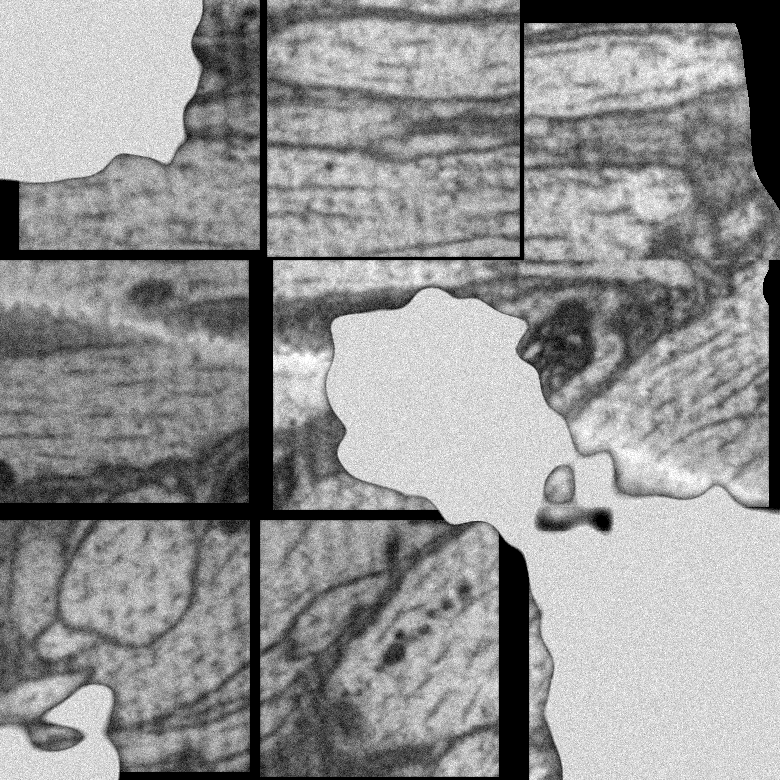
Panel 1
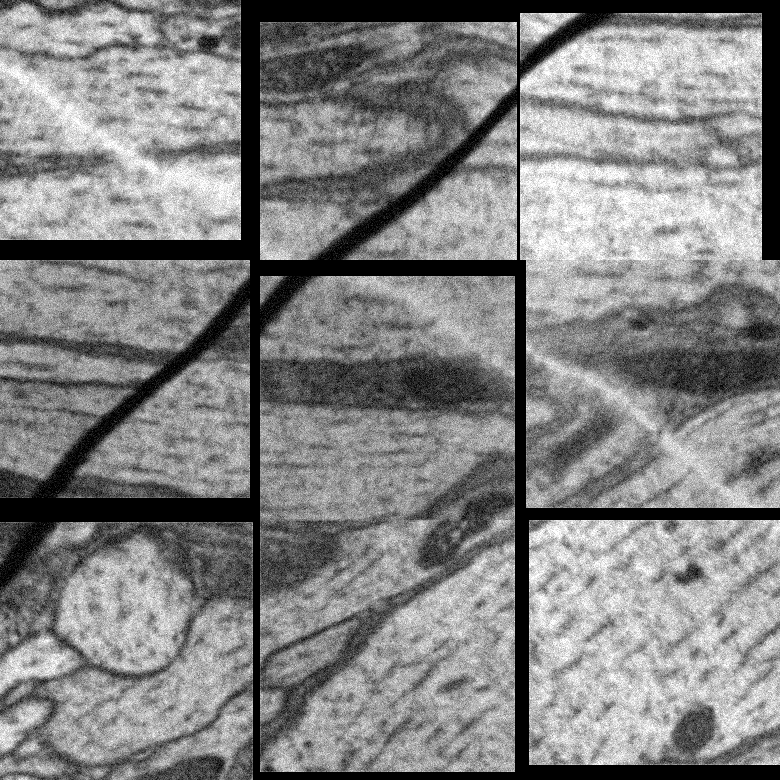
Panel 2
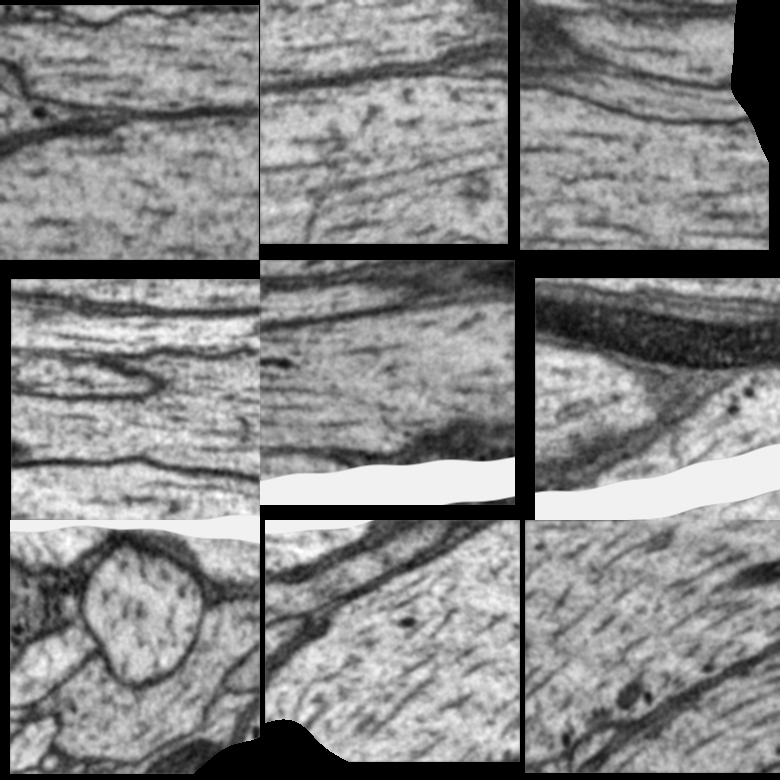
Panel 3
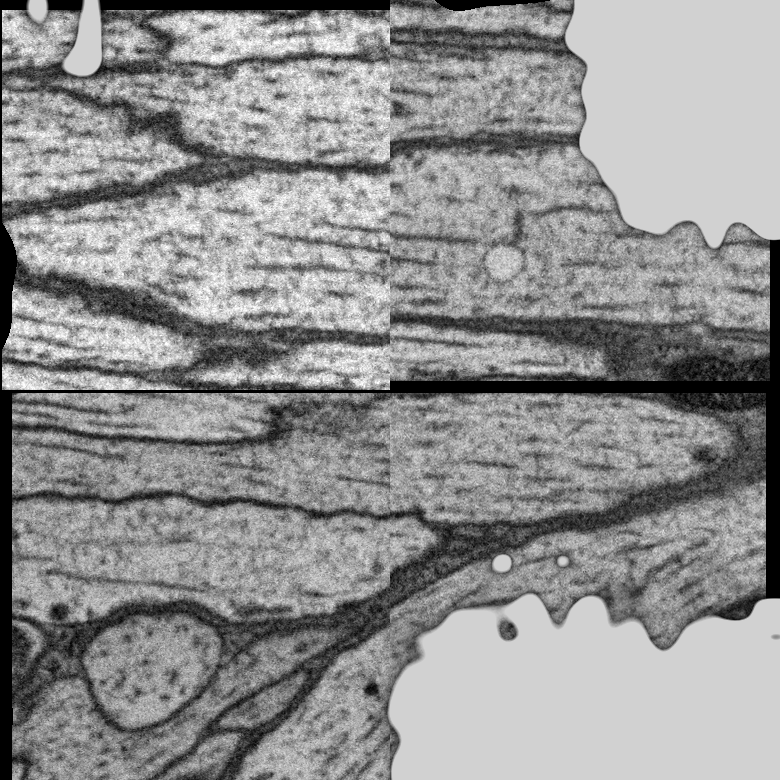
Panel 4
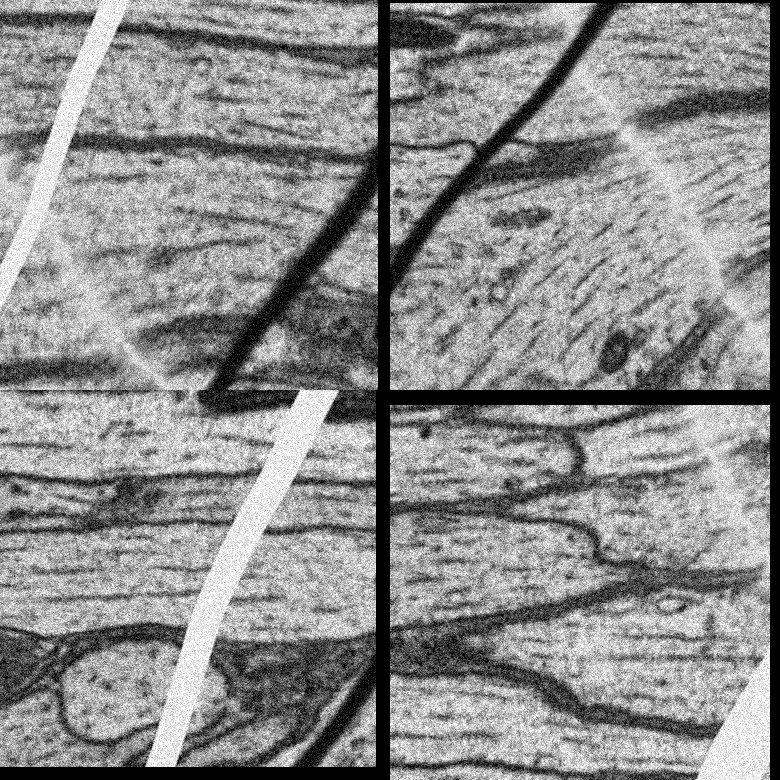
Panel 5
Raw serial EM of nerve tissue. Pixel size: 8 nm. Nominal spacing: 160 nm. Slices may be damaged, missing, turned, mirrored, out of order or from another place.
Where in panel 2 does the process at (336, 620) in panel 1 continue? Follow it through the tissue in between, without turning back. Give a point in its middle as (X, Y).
(292, 667)

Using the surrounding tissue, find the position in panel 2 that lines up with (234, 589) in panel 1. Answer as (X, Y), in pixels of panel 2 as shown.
(246, 611)

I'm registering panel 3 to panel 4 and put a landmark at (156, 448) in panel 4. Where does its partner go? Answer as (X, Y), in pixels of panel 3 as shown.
(127, 414)

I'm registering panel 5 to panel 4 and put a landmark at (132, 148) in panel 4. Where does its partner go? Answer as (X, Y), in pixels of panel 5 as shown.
(481, 564)

